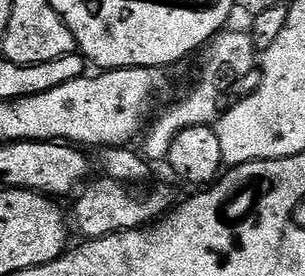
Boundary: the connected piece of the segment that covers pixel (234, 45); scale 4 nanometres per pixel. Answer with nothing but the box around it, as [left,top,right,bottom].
[142,29,258,162]

